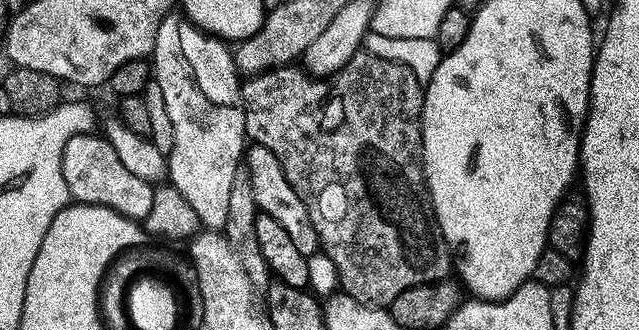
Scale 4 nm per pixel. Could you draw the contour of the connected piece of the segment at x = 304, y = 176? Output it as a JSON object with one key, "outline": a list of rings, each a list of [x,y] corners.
{"outline":[[[357,53],[350,57],[344,68],[328,78],[311,78],[296,65],[273,67],[241,82],[240,107],[244,111],[245,136],[252,143],[261,143],[266,149],[270,149],[270,153],[274,153],[274,157],[278,157],[278,165],[282,165],[282,173],[286,175],[286,181],[290,181],[294,193],[298,193],[298,197],[302,199],[302,205],[306,205],[310,221],[320,238],[320,251],[328,255],[330,261],[334,261],[334,269],[340,278],[343,294],[354,297],[354,301],[365,303],[368,307],[384,309],[392,304],[398,293],[406,293],[406,289],[414,289],[423,283],[438,283],[442,279],[449,278],[454,267],[454,259],[439,230],[434,229],[433,220],[430,218],[430,207],[425,202],[426,184],[422,166],[424,87],[418,81],[416,74],[406,69],[406,65],[377,55]]]}

